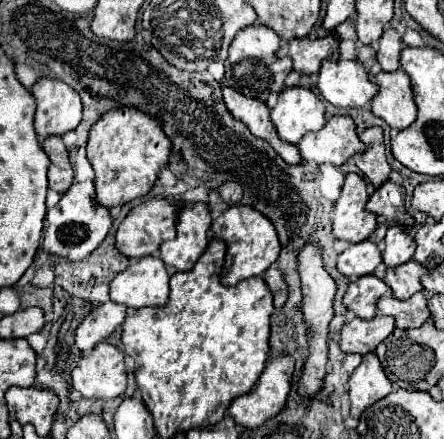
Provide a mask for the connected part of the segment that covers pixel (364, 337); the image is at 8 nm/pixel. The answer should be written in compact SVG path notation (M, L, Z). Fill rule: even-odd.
M376 314L372 320L354 318L352 322L344 324L340 330L340 348L342 352L354 354L368 354L390 336L394 330L394 320L384 314Z

